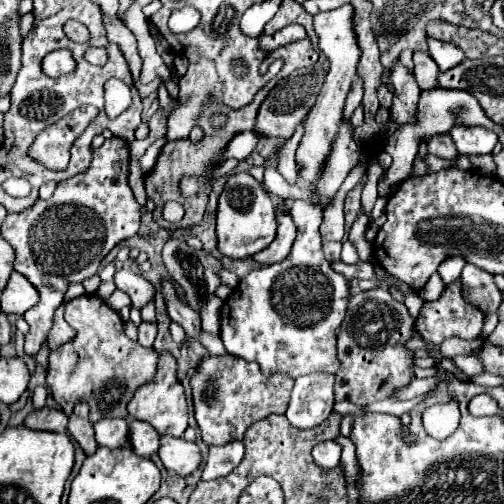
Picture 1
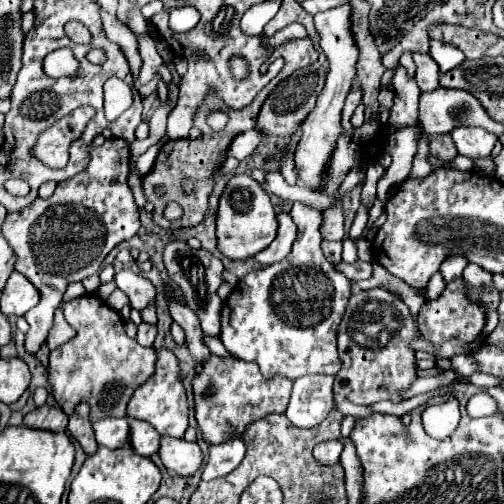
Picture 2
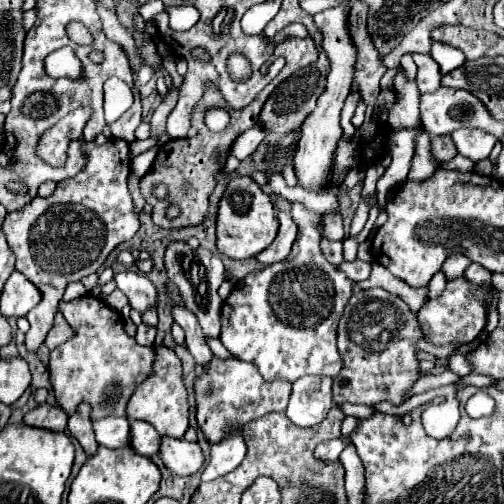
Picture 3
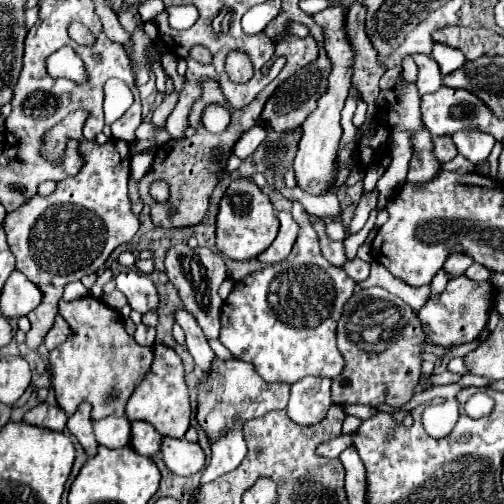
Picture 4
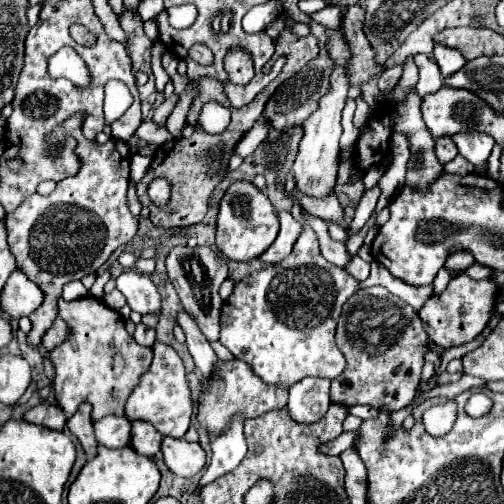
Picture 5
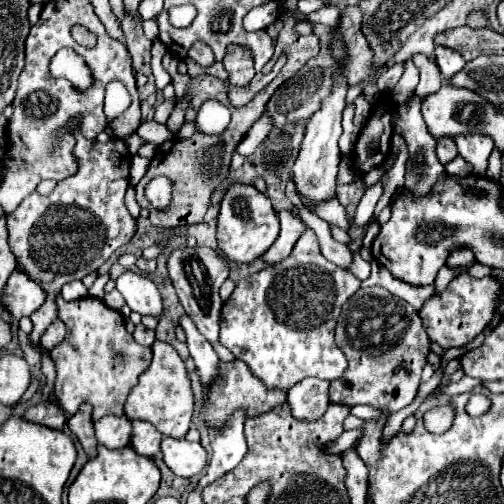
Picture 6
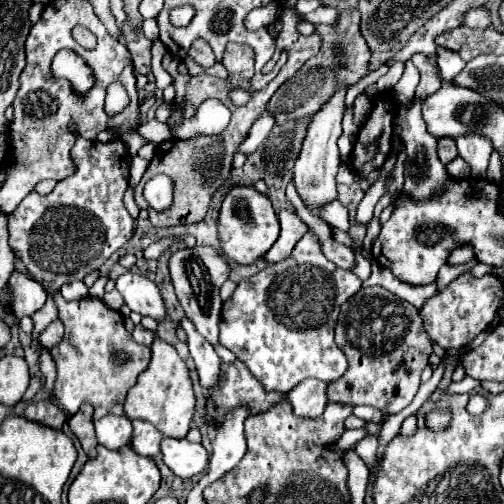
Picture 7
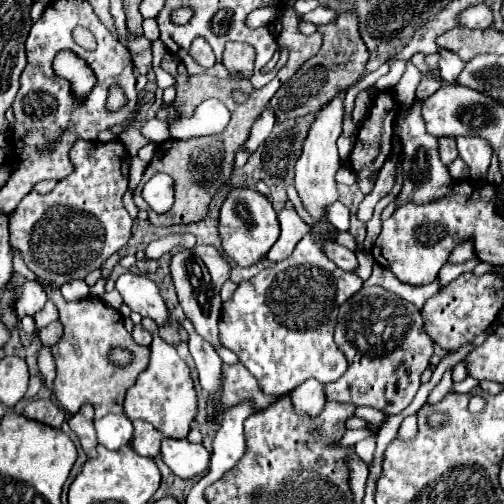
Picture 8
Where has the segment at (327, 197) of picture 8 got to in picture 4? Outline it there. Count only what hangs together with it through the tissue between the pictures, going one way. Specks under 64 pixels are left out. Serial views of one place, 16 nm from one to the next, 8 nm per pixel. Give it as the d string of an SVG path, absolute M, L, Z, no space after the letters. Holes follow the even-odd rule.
M332 6L312 16L316 24L320 24L326 32L326 52L332 60L332 74L330 74L330 86L328 92L318 100L318 108L308 116L308 120L302 124L302 140L298 144L298 154L294 160L294 174L298 188L302 188L308 194L324 196L334 188L336 182L336 156L338 156L338 142L342 136L340 126L340 112L344 108L344 102L348 98L350 88L350 64L352 64L352 50L344 36L344 8Z

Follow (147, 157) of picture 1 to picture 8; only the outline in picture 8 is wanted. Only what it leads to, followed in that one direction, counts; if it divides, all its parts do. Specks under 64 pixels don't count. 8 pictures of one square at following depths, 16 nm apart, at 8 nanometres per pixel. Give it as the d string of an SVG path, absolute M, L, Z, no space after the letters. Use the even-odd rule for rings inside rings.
M132 158L132 166L130 166L130 190L136 190L144 170L146 170L146 164L140 158Z

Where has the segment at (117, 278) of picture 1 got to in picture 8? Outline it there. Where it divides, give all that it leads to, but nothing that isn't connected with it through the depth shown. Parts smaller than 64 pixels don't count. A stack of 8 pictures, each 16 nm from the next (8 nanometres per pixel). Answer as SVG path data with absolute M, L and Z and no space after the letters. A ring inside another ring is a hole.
M126 272L116 280L116 290L120 292L124 304L128 304L134 312L152 318L160 328L168 324L170 312L164 298L158 292L158 286L140 274Z

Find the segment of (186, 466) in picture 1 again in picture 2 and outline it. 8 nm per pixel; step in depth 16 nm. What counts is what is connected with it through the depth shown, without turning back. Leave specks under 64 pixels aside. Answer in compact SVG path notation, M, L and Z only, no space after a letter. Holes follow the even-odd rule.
M162 436L162 444L158 450L164 466L178 476L192 476L200 470L204 456L196 442L188 442L184 438L170 438Z

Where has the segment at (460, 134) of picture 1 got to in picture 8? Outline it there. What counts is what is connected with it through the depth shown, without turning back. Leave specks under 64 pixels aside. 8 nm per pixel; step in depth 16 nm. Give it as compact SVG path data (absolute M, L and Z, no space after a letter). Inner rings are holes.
M470 136L458 138L456 142L458 142L460 158L470 168L470 180L474 180L474 182L486 182L490 158L492 158L492 150L488 148L488 144L484 144L482 140L476 140L474 136L472 138Z

